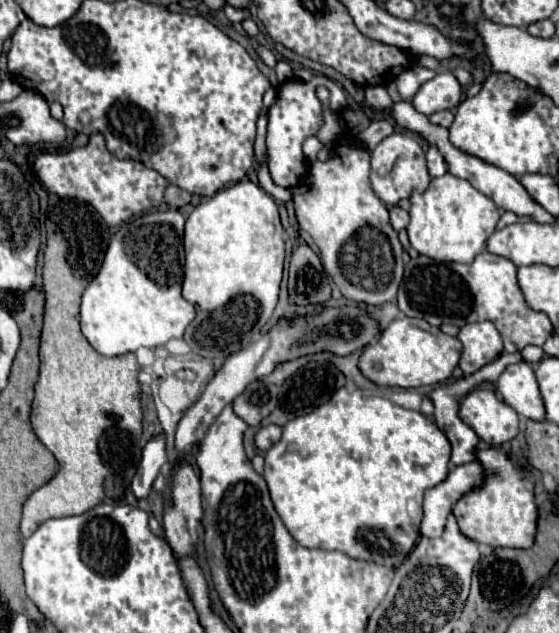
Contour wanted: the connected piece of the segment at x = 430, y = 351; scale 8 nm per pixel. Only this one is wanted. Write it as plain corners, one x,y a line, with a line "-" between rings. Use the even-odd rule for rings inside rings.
394,319
380,335
374,345
368,345
358,361
358,369
366,379
382,387
424,387
436,385
450,379
454,367
458,365
462,343
450,337
424,319

